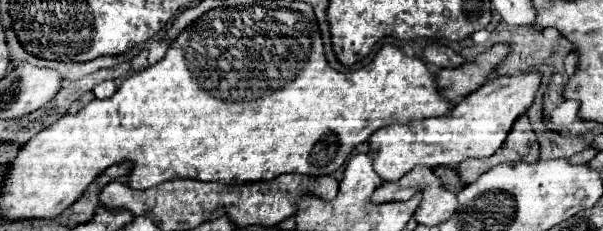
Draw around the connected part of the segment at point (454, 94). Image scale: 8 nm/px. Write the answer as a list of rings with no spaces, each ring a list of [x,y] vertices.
[[[494,44],[486,52],[478,54],[472,62],[466,62],[458,68],[436,70],[442,96],[458,102],[462,96],[478,90],[484,82],[488,82],[494,68],[506,58],[506,52],[510,52],[510,44]]]

